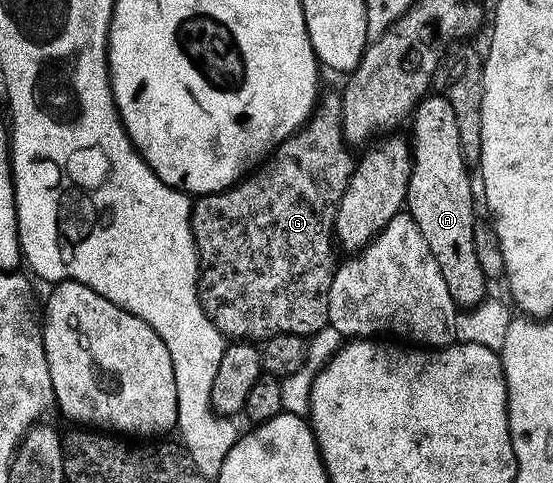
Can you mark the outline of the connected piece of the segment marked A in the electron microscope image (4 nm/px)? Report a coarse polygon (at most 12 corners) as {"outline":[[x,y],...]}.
{"outline":[[424,97],[405,210],[456,307],[489,294],[453,104]]}

